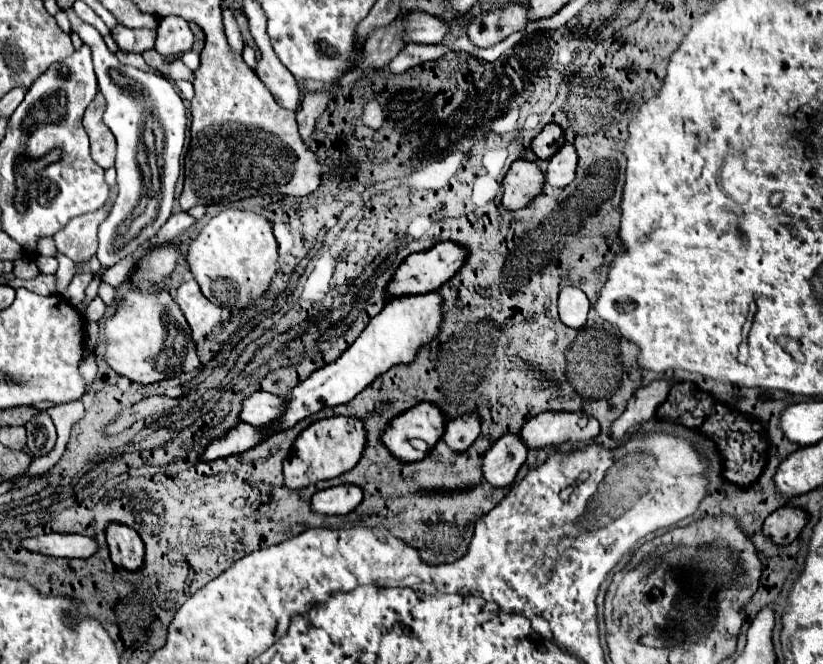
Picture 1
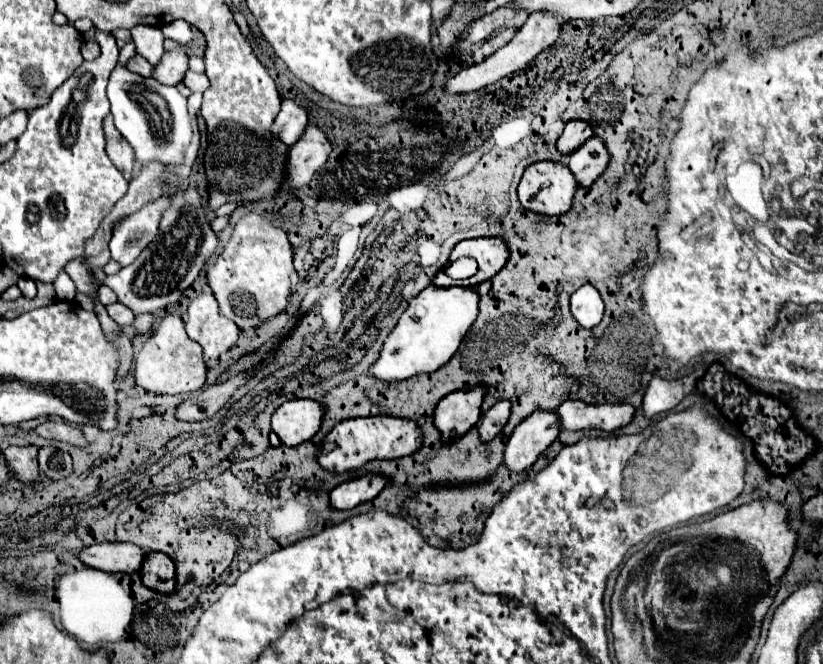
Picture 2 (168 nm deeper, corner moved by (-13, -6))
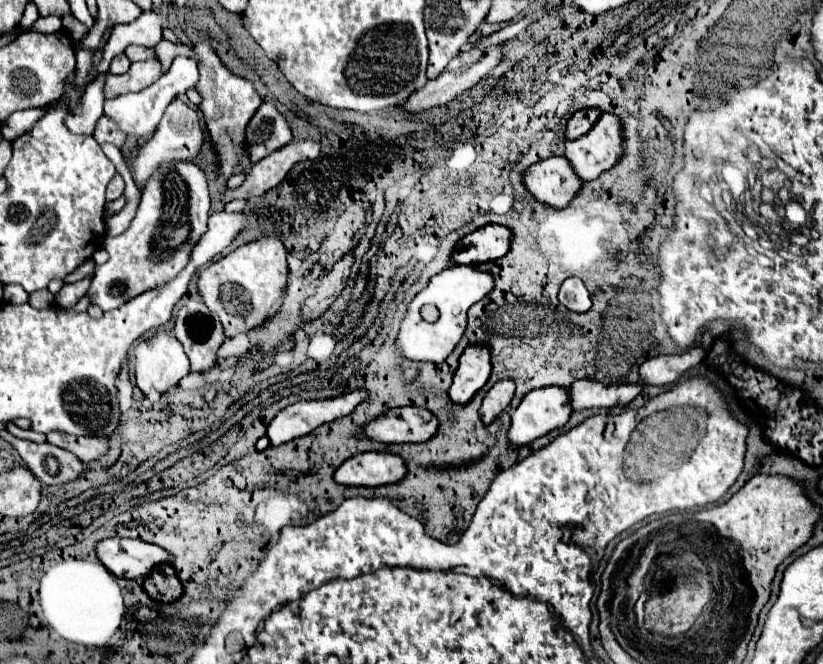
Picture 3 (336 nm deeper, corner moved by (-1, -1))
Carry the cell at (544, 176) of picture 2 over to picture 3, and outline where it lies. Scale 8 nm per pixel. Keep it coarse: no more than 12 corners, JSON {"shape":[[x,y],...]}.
{"shape":[[564,156],[526,168],[522,184],[538,202],[564,208],[582,180]]}

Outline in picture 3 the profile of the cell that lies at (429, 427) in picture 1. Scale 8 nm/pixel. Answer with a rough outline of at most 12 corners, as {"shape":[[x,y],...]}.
{"shape":[[468,346],[448,388],[452,404],[468,404],[490,376],[484,346]]}

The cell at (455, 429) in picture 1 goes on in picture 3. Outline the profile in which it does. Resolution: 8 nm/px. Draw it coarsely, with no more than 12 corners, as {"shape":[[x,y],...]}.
{"shape":[[512,380],[498,382],[488,390],[482,406],[482,424],[510,404],[514,396]]}

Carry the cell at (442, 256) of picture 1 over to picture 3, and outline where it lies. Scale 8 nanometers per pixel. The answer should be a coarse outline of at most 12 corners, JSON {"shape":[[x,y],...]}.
{"shape":[[488,224],[466,234],[452,264],[478,266],[510,248],[510,232]]}

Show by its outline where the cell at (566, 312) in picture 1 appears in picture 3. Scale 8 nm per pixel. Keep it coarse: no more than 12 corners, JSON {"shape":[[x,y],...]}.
{"shape":[[580,278],[564,280],[558,300],[572,312],[592,302]]}

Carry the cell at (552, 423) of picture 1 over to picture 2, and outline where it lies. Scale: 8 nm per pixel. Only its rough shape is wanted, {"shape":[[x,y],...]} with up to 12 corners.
{"shape":[[628,403],[558,407],[562,427],[570,431],[616,431],[634,417]]}

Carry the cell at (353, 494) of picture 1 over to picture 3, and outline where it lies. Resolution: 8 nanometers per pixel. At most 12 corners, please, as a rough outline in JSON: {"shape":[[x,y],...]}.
{"shape":[[366,452],[334,472],[342,486],[398,482],[406,466],[400,456]]}

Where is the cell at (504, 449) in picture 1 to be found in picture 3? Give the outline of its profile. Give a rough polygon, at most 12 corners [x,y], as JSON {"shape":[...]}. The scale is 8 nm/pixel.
{"shape":[[568,388],[532,390],[508,442],[530,444],[568,422]]}

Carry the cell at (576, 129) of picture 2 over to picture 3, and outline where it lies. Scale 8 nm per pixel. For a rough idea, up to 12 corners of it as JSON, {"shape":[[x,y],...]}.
{"shape":[[596,108],[574,112],[566,124],[566,138],[584,136],[598,120]]}

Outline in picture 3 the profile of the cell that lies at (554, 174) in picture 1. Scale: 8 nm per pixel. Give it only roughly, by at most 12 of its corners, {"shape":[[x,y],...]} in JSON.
{"shape":[[602,114],[566,142],[578,178],[594,180],[622,152],[620,120]]}

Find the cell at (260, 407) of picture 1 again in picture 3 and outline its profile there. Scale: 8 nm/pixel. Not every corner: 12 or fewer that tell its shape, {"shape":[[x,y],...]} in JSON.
{"shape":[[366,392],[298,400],[268,424],[272,446],[352,412]]}

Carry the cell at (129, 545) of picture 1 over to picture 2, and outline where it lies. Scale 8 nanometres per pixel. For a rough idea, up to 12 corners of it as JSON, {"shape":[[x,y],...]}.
{"shape":[[148,553],[142,583],[158,593],[176,591],[176,567],[164,553]]}

